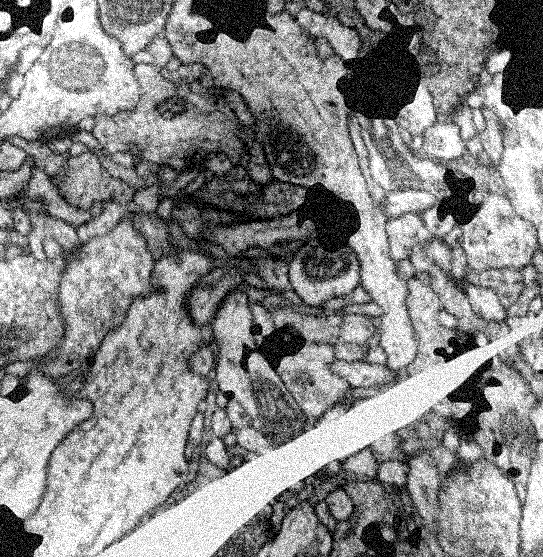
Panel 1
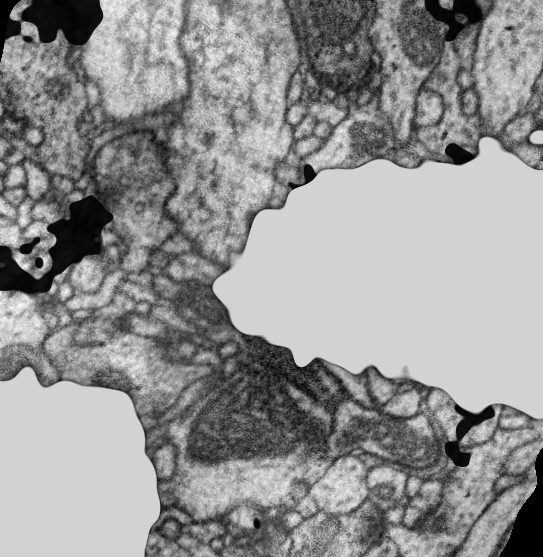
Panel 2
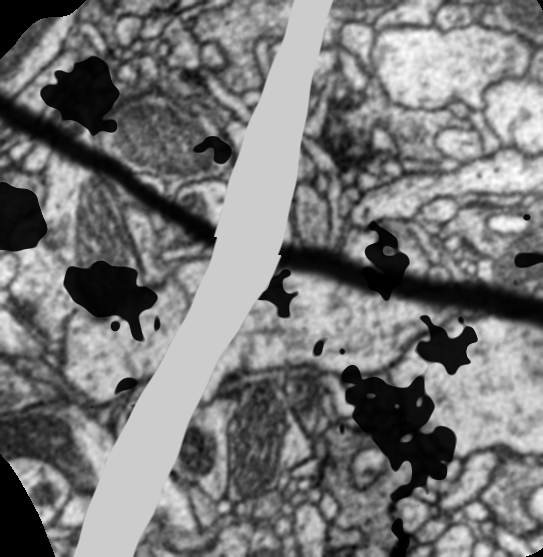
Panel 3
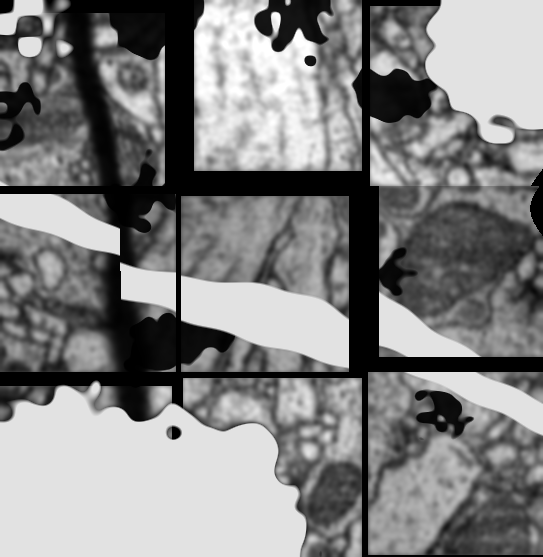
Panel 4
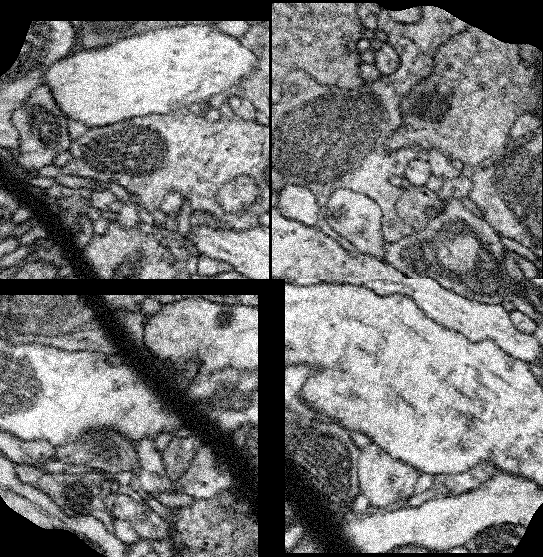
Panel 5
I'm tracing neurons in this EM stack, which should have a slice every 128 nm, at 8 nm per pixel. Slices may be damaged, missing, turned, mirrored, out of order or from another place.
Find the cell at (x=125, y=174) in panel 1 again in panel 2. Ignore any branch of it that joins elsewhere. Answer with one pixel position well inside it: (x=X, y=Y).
(x=128, y=287)

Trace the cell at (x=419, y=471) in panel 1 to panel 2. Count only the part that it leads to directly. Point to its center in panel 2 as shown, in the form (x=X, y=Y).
(x=519, y=130)

